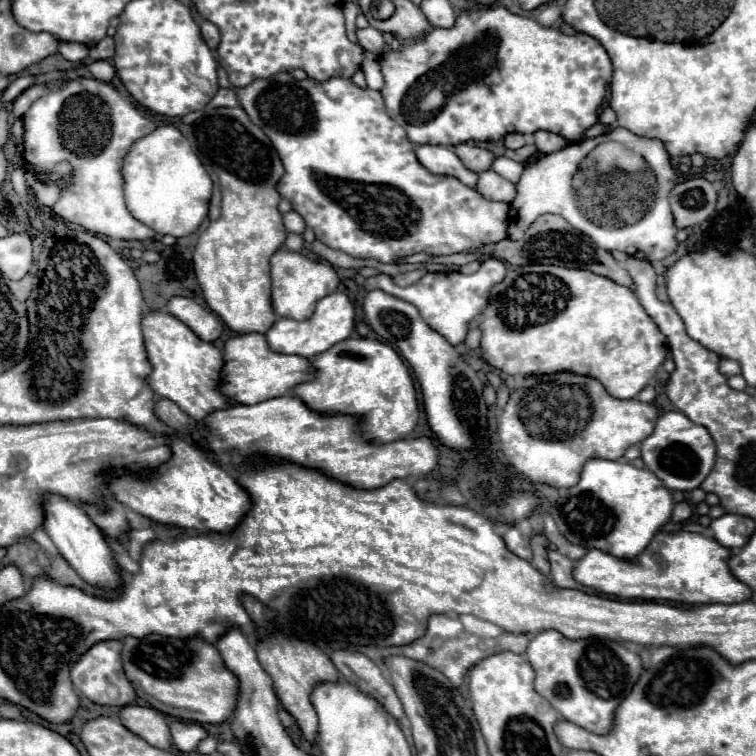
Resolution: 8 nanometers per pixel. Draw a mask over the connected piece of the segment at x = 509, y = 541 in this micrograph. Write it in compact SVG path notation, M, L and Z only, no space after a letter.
M510 526L508 532L504 534L504 542L510 552L524 560L532 560L532 550L530 550L530 536L526 536L520 528Z

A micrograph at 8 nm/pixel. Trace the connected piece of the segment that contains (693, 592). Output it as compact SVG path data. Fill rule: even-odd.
M684 530L674 534L658 532L646 550L632 562L612 558L612 554L600 550L588 550L586 556L576 562L574 578L600 594L624 600L664 600L682 604L744 602L750 596L750 588L730 574L728 558L730 550L720 546L714 538Z

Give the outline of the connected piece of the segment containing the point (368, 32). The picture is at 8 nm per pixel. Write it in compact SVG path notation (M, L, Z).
M368 26L364 30L356 30L356 36L358 36L358 42L364 50L372 52L374 56L382 56L384 54L384 48L386 48L386 42L384 42L384 36L382 32L378 32L376 28Z

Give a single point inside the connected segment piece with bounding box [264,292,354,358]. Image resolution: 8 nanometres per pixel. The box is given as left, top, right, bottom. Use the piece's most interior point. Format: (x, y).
(333, 320)

